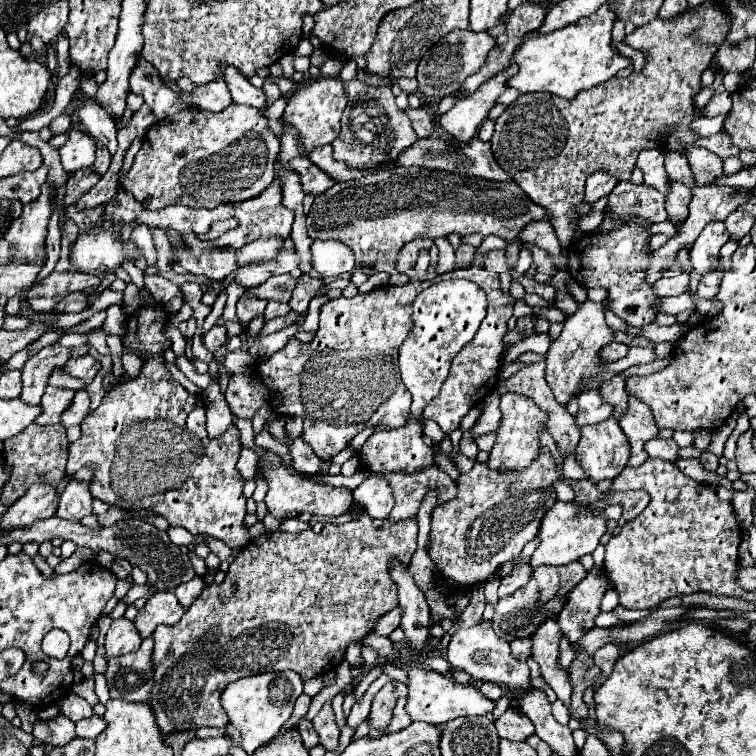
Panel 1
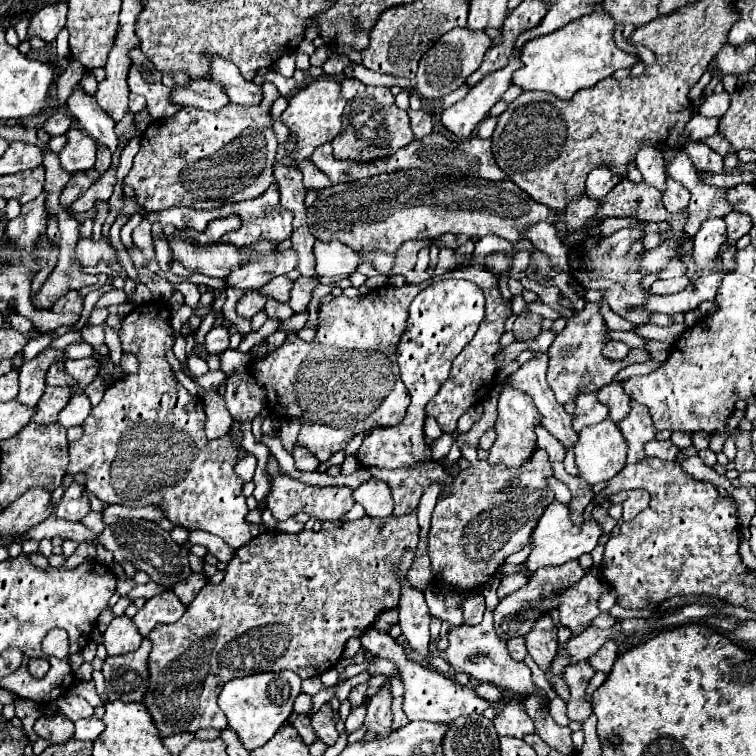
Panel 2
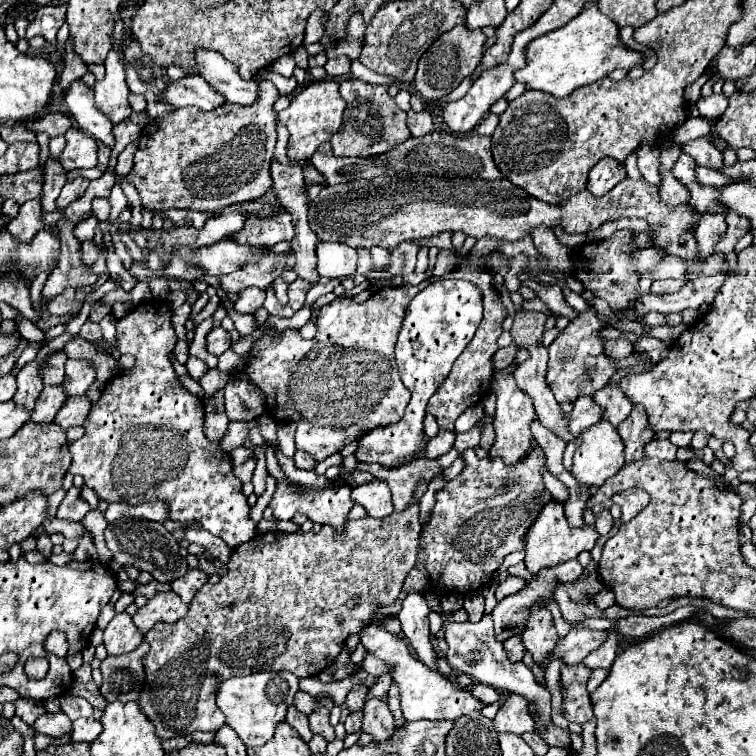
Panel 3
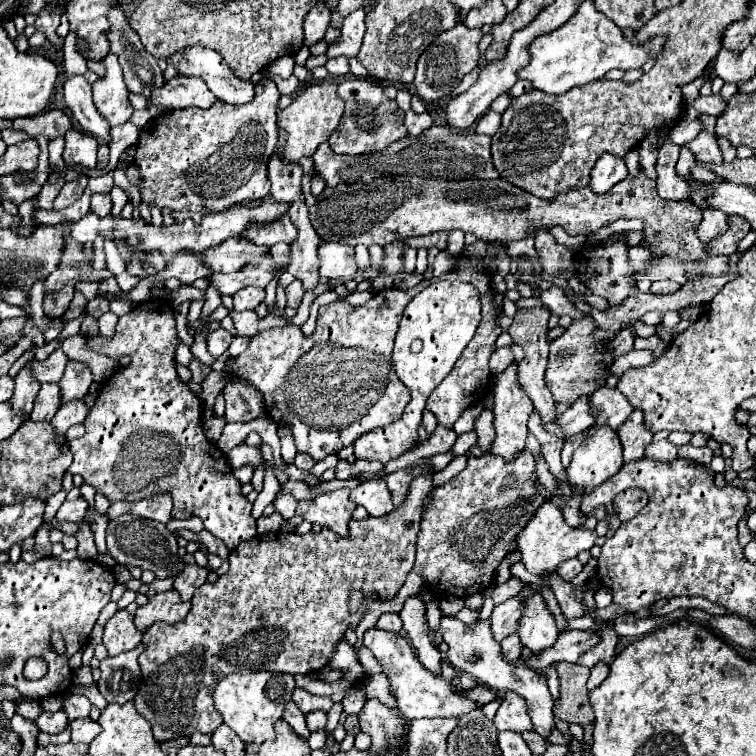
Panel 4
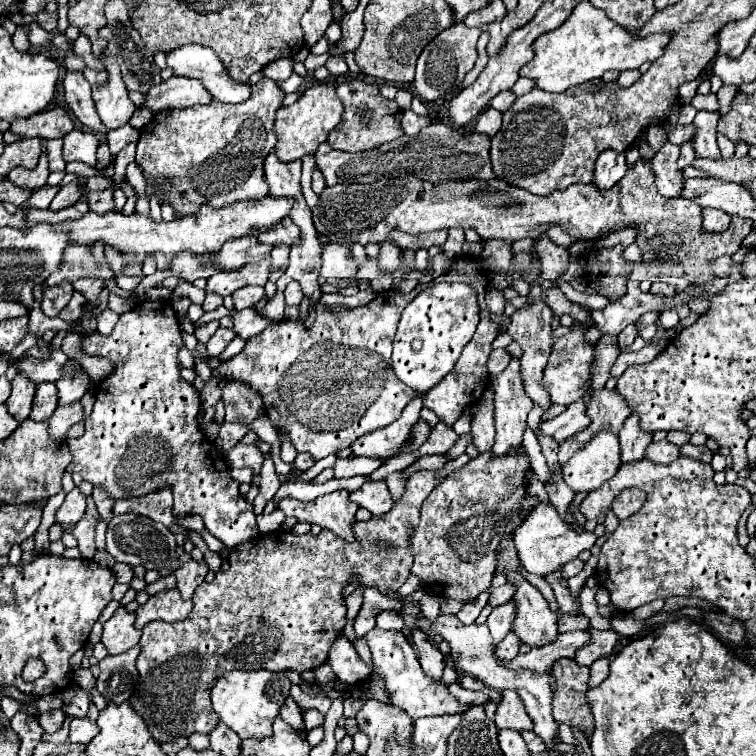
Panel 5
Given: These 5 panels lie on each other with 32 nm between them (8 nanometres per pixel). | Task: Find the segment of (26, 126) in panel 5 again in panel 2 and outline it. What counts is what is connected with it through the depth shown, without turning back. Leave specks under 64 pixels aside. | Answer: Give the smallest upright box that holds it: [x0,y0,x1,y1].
[44,114,72,136]

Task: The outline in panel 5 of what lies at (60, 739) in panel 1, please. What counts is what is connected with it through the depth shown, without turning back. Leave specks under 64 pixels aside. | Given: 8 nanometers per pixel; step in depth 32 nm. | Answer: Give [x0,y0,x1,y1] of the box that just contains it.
[38,710,66,734]

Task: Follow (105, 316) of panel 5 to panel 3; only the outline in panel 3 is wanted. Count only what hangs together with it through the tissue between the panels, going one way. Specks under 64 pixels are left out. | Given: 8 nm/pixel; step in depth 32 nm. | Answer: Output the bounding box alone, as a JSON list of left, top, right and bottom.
[100,316,116,344]

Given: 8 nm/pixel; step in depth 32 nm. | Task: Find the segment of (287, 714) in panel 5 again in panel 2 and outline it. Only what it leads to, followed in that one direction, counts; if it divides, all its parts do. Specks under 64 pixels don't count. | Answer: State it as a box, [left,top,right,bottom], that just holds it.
[290,714,318,744]

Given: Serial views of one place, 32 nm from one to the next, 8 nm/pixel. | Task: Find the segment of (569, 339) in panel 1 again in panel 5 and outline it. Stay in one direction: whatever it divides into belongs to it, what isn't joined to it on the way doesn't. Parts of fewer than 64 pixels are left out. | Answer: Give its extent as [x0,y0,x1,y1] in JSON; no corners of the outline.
[542,322,594,406]

